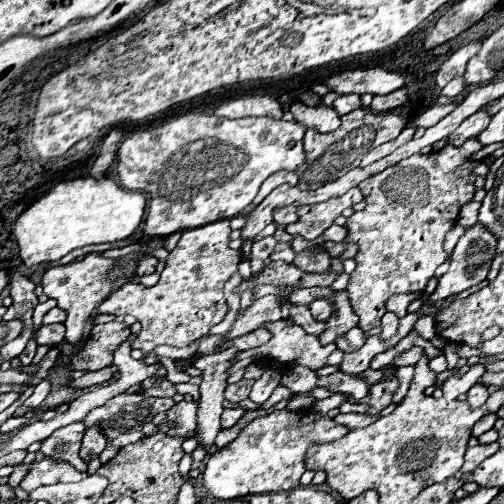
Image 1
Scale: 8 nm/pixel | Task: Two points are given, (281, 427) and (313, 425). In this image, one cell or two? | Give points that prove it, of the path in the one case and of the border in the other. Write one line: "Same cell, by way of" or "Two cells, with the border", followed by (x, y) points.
Same cell, by way of (296, 424)

